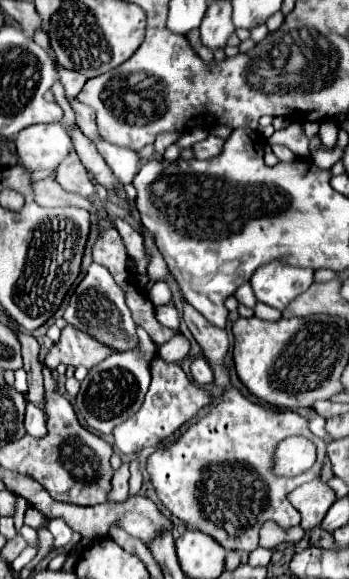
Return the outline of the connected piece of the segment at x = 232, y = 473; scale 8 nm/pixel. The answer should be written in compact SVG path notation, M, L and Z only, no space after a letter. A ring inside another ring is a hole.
M185 303L183 319L203 349L203 357L209 361L215 373L215 383L223 389L223 397L221 403L213 405L207 415L193 423L177 439L177 443L157 449L149 457L149 483L155 487L163 505L185 525L211 535L229 551L251 553L259 547L259 531L267 521L273 521L283 529L291 529L301 523L299 511L289 503L287 495L299 485L321 477L321 469L327 459L327 441L315 437L307 427L305 417L299 413L263 409L263 405L255 405L243 397L231 385L229 367L225 365L225 355L229 351L225 329L207 325L201 313L189 307L189 303ZM293 435L307 437L315 443L317 461L301 475L279 477L273 469L275 449L283 439Z

